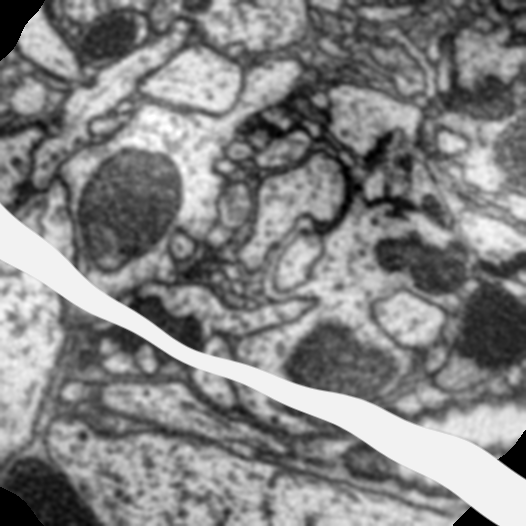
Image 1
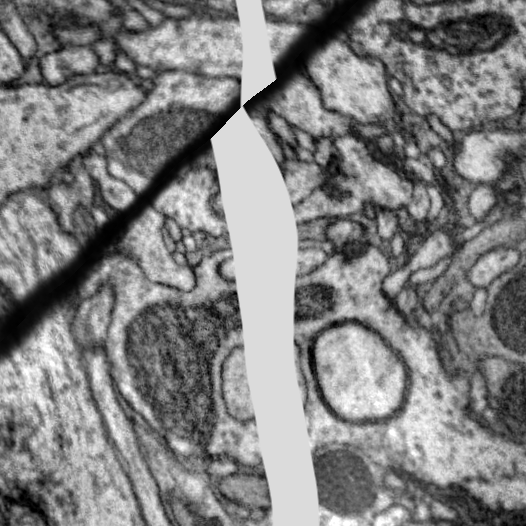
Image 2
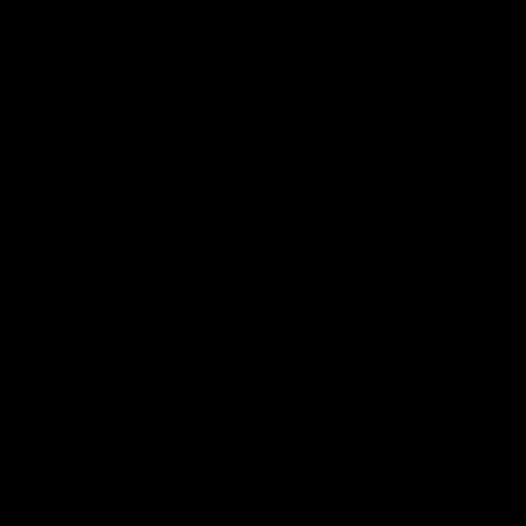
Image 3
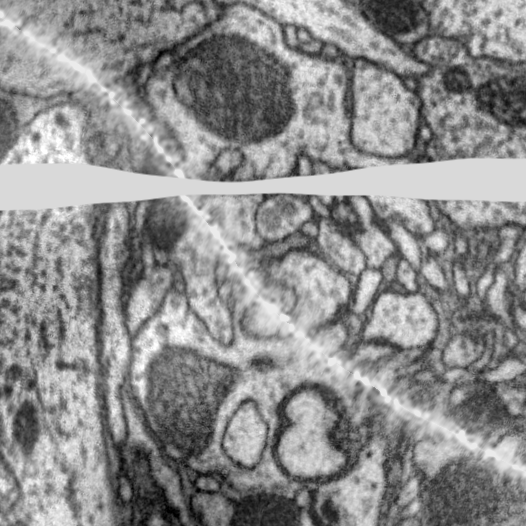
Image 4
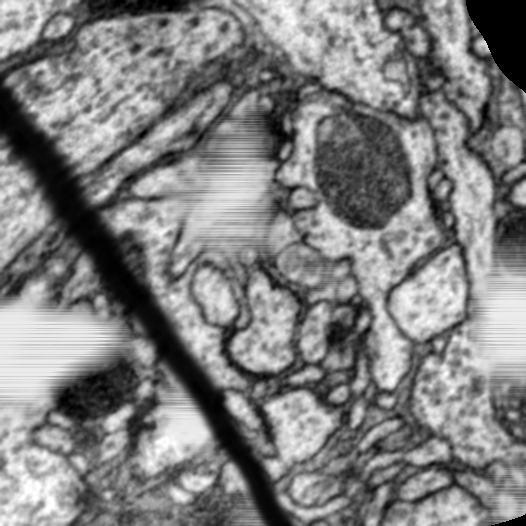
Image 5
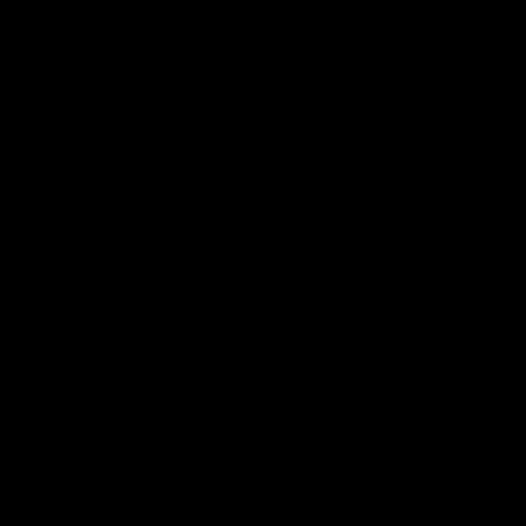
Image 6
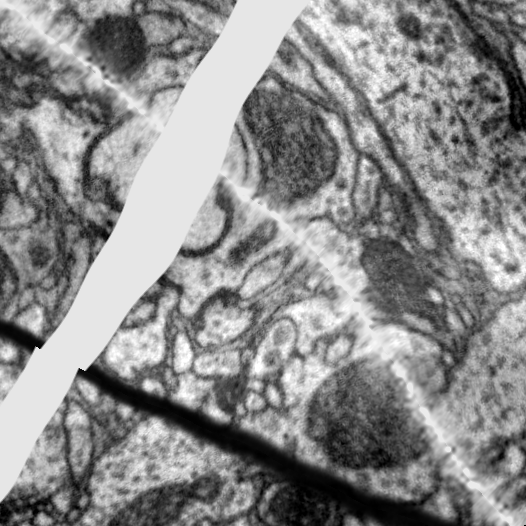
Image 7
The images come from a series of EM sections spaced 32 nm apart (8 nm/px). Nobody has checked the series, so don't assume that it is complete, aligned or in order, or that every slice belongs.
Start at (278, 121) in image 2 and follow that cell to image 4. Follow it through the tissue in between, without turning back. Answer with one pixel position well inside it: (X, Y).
(304, 167)

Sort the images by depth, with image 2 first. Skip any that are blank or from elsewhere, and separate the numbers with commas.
2, 7, 4, 5, 1

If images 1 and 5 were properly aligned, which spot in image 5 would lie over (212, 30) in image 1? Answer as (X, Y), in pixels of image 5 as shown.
(469, 335)

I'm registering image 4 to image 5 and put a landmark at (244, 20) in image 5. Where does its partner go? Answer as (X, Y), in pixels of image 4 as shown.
(67, 101)

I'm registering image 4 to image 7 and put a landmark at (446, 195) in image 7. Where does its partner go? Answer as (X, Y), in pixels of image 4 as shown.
(78, 253)

